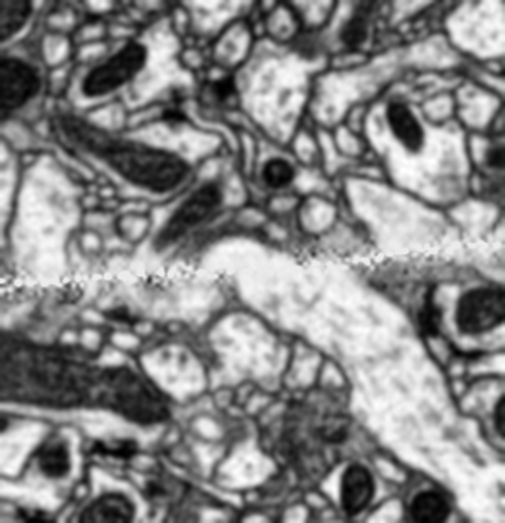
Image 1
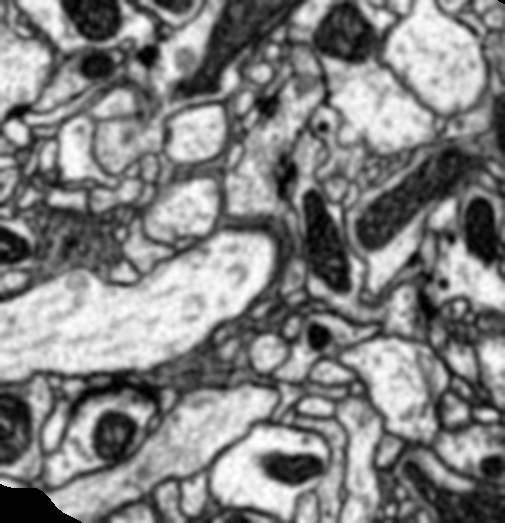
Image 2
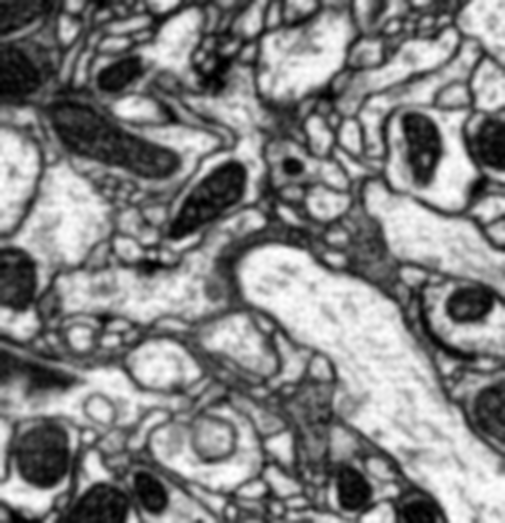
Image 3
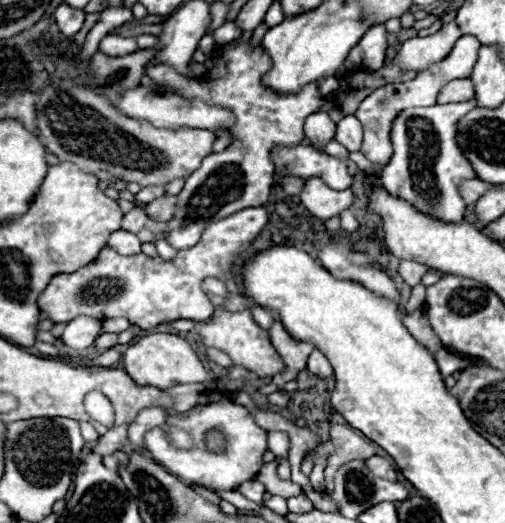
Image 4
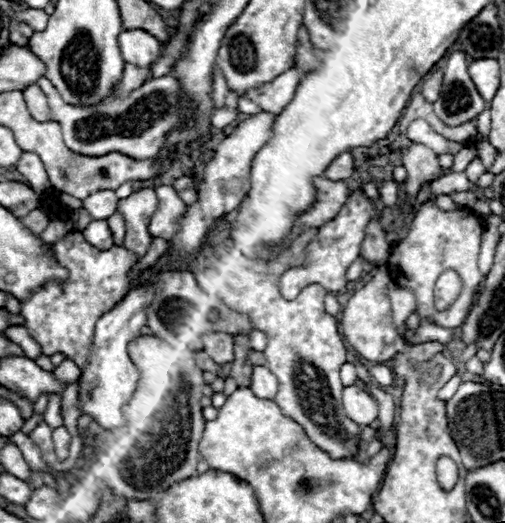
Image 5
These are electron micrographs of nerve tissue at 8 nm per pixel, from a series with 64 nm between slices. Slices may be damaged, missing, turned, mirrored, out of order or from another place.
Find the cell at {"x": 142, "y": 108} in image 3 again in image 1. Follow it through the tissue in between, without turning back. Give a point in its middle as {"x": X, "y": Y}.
{"x": 111, "y": 119}

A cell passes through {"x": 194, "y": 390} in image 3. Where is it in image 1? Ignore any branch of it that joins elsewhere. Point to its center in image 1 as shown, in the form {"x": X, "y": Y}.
{"x": 245, "y": 350}

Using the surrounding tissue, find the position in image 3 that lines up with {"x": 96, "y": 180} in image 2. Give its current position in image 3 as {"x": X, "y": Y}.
{"x": 250, "y": 438}

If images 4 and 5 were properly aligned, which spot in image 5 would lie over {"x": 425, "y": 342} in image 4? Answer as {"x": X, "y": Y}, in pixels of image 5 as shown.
{"x": 293, "y": 86}

